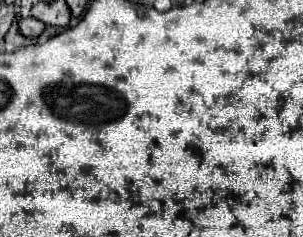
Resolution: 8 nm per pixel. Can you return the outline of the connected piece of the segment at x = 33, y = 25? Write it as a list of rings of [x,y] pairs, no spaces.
[[[28,16],[28,18],[20,18],[18,20],[18,26],[20,26],[20,32],[24,36],[38,36],[42,30],[44,30],[44,24],[40,20],[36,20],[34,16]]]

